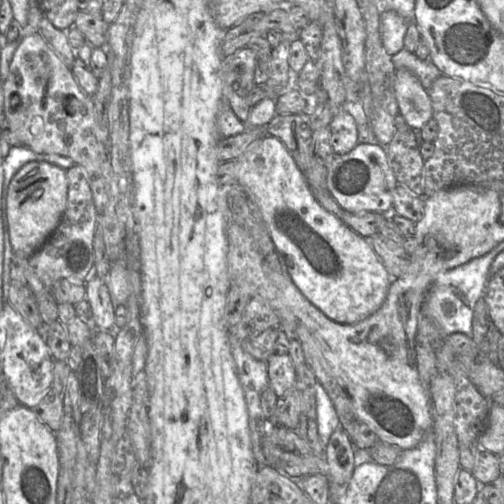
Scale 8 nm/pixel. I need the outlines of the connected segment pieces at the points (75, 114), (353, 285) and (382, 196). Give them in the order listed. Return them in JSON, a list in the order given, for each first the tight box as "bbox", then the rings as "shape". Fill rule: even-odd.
[{"bbox":[2,32,125,264],"shape":[[[39,32],[29,33],[21,40],[11,60],[9,75],[2,82],[2,91],[3,119],[9,123],[23,146],[38,154],[58,154],[68,157],[82,168],[92,192],[96,210],[96,228],[102,233],[110,264],[125,260],[125,224],[117,213],[117,182],[106,157],[107,149],[102,142],[102,129],[98,124],[92,98],[80,88],[71,69],[62,62]]]},{"bbox":[237,135,391,324],"shape":[[[265,135],[253,142],[237,159],[237,176],[255,198],[292,281],[314,306],[345,324],[360,322],[382,306],[391,276],[368,239],[320,205],[280,139]]]},{"bbox":[327,143,398,215],"shape":[[[358,143],[349,153],[333,155],[327,173],[327,185],[332,197],[344,210],[389,215],[392,213],[398,181],[388,163],[386,149],[377,144]]]}]

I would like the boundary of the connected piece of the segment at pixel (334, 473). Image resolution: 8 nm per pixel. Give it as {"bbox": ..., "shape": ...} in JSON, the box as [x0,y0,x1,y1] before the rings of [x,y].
{"bbox":[325,428,356,485],"shape":[[[337,428],[325,447],[330,482],[348,485],[356,468],[355,447],[342,428]]]}

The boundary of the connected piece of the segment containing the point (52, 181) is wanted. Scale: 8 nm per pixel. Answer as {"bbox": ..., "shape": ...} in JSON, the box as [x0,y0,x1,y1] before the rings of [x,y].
{"bbox":[7,161,67,258],"shape":[[[44,161],[28,162],[13,176],[7,193],[9,239],[14,252],[27,258],[38,251],[57,228],[67,204],[66,170]]]}

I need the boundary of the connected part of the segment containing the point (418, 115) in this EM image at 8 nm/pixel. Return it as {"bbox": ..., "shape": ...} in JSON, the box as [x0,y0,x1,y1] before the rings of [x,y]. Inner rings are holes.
{"bbox":[392,69,433,130],"shape":[[[396,69],[392,75],[393,90],[398,102],[399,113],[413,130],[420,130],[433,117],[432,101],[419,79],[407,69]]]}

